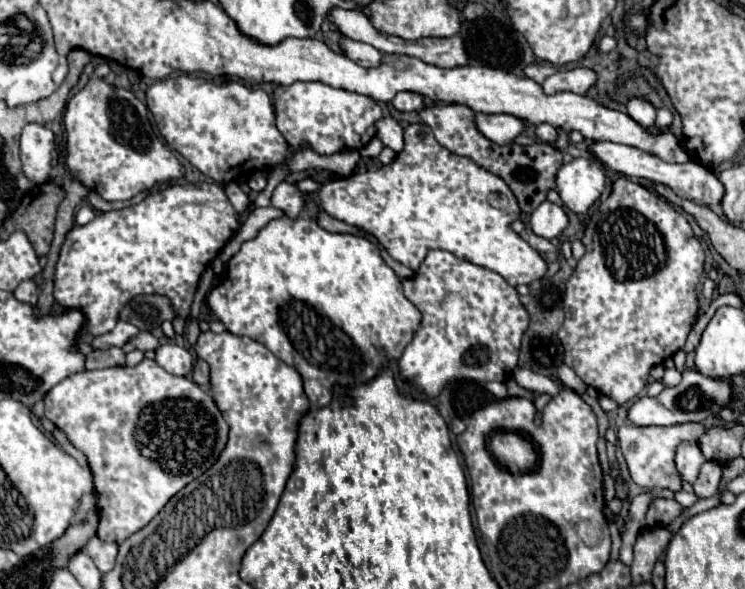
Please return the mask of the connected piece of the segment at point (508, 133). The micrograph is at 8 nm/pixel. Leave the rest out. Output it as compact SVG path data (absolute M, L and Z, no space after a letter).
M475 114L479 132L495 144L509 144L525 132L525 122L511 114Z

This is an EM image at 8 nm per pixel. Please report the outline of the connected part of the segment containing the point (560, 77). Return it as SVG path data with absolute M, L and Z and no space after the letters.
M573 68L573 70L561 70L553 76L549 76L541 88L545 94L557 94L557 92L573 92L573 94L585 94L589 86L595 82L595 72L589 68Z

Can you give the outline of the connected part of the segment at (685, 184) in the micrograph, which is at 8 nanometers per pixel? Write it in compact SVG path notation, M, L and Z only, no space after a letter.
M595 142L591 146L591 152L609 168L617 170L619 174L627 176L627 178L637 178L637 180L649 180L649 182L657 182L657 184L665 184L673 190L679 190L679 192L685 192L689 200L697 202L697 204L705 204L705 206L711 206L711 204L721 204L721 196L725 194L723 190L723 184L717 180L717 176L707 170L705 166L697 164L697 162L685 162L685 164L669 164L669 162L663 162L661 158L649 154L649 152L643 152L639 148L633 148L633 146L625 146L625 144L615 144L615 142Z

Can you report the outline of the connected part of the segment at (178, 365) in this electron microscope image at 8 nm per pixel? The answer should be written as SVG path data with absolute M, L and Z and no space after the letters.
M163 344L155 350L155 354L157 364L175 376L187 376L193 370L193 356L177 344Z

